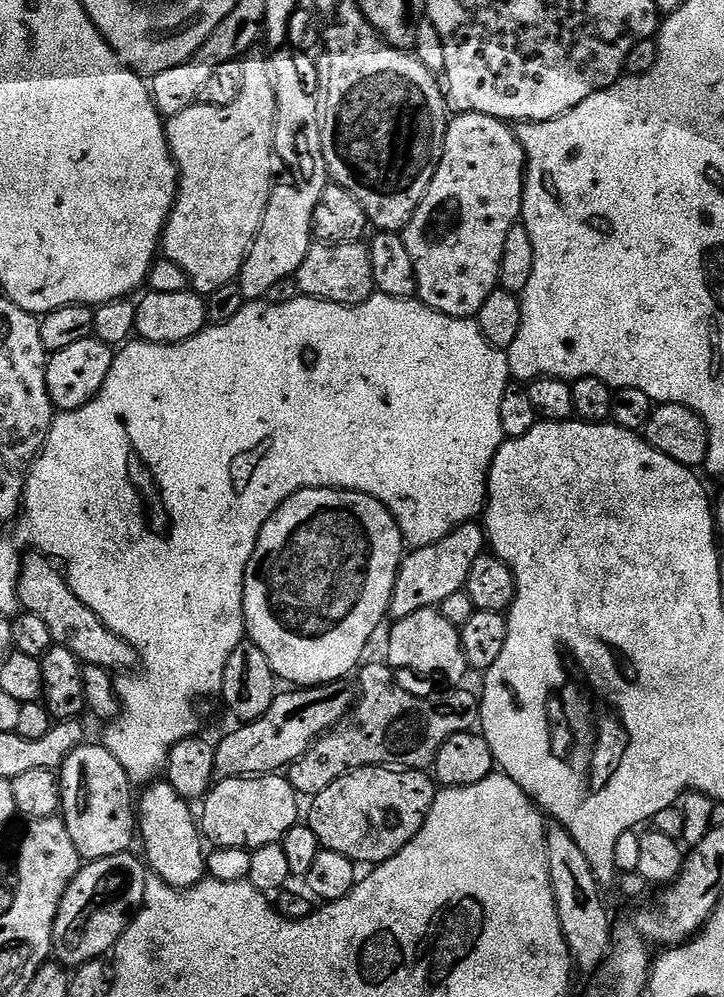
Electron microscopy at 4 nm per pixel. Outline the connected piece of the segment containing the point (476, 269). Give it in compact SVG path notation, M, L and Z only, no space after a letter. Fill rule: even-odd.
M462 112L449 119L438 170L418 210L414 210L414 218L410 218L402 233L406 250L410 250L410 262L414 262L416 296L420 303L454 318L479 317L482 302L490 298L500 282L506 234L510 234L520 220L525 167L526 157L520 140L505 121L477 112Z

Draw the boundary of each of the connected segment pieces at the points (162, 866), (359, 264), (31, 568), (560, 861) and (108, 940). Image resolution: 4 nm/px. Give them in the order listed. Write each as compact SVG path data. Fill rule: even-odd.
M166 780L147 785L143 792L138 800L138 834L144 844L143 855L149 869L172 888L192 888L205 879L207 859L200 828L189 801L182 799Z
M360 242L330 244L313 243L311 250L302 258L302 266L294 277L299 295L329 300L335 304L361 304L376 292L374 270L370 268L370 254Z
M43 554L32 555L36 556L23 557L14 592L23 611L38 614L38 618L46 622L52 635L52 643L66 646L66 650L77 656L83 665L89 664L109 670L137 667L138 654L134 646L130 646L121 636L110 631L98 618L98 614L94 614L90 606L83 604L72 593L65 573L49 557Z
M553 823L548 828L546 854L560 933L572 951L573 961L579 967L581 964L584 968L595 970L604 963L604 957L608 955L614 939L612 924L608 921L608 912L604 909L603 898L600 897L602 885L590 862L586 862L586 854L582 854L578 842L574 842L574 838L561 824Z
M129 850L110 858L87 861L72 879L52 931L52 950L59 963L75 970L79 964L107 957L128 929L132 917L144 907L150 872L145 861L134 853Z

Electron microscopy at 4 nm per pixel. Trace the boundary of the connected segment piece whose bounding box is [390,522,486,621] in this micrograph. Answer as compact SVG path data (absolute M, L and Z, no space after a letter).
M469 522L455 528L446 538L437 544L409 551L405 555L400 572L394 582L390 616L393 621L406 618L423 608L436 608L450 594L465 591L470 566L486 552L486 537L479 523Z

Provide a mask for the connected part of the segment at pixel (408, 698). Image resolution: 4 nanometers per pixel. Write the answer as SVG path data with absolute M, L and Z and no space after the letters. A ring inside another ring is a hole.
M365 663L359 669L360 692L354 707L335 728L325 732L302 758L298 758L287 769L286 775L294 786L297 794L304 798L317 796L326 786L330 786L338 778L342 778L355 768L370 768L373 766L395 766L400 770L424 770L435 765L436 755L442 745L454 734L471 732L480 722L480 701L477 693L448 692L445 696L436 696L432 704L407 692L400 684L395 684L397 673L387 663Z

